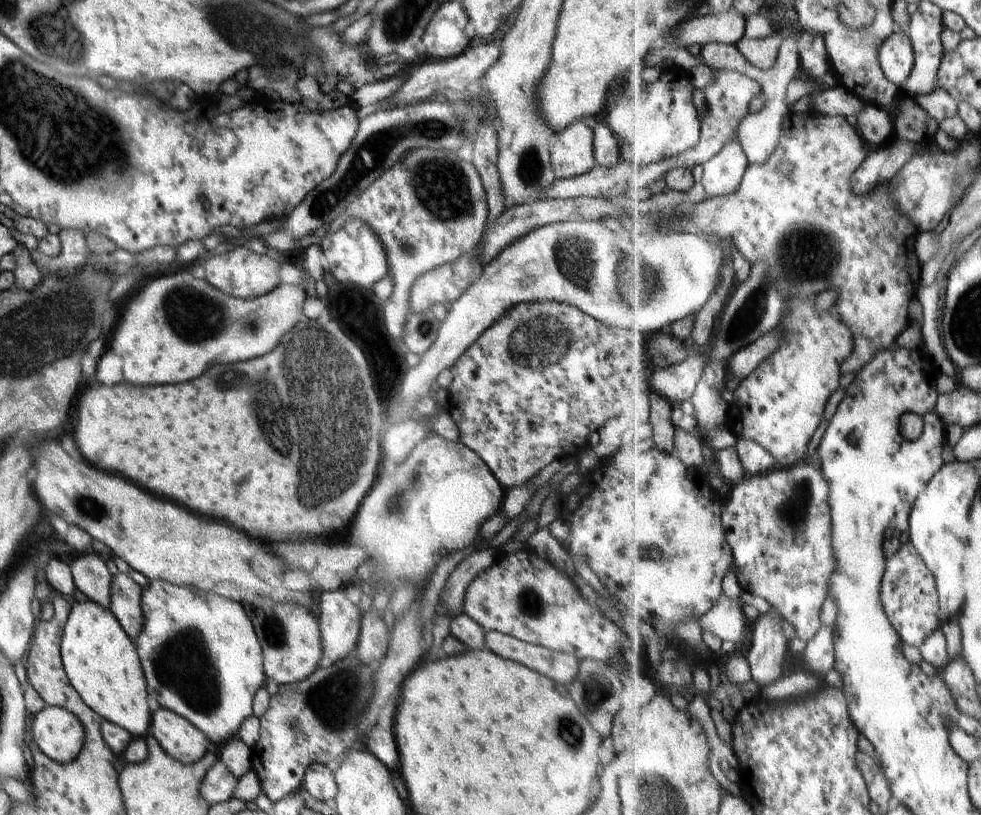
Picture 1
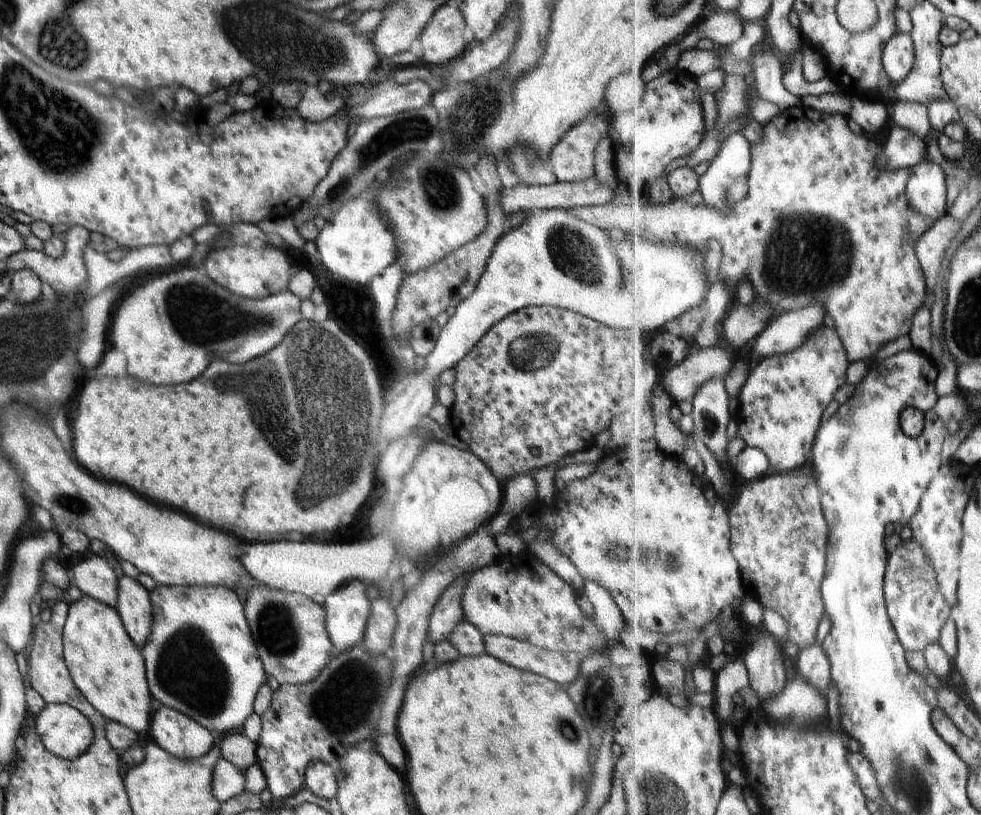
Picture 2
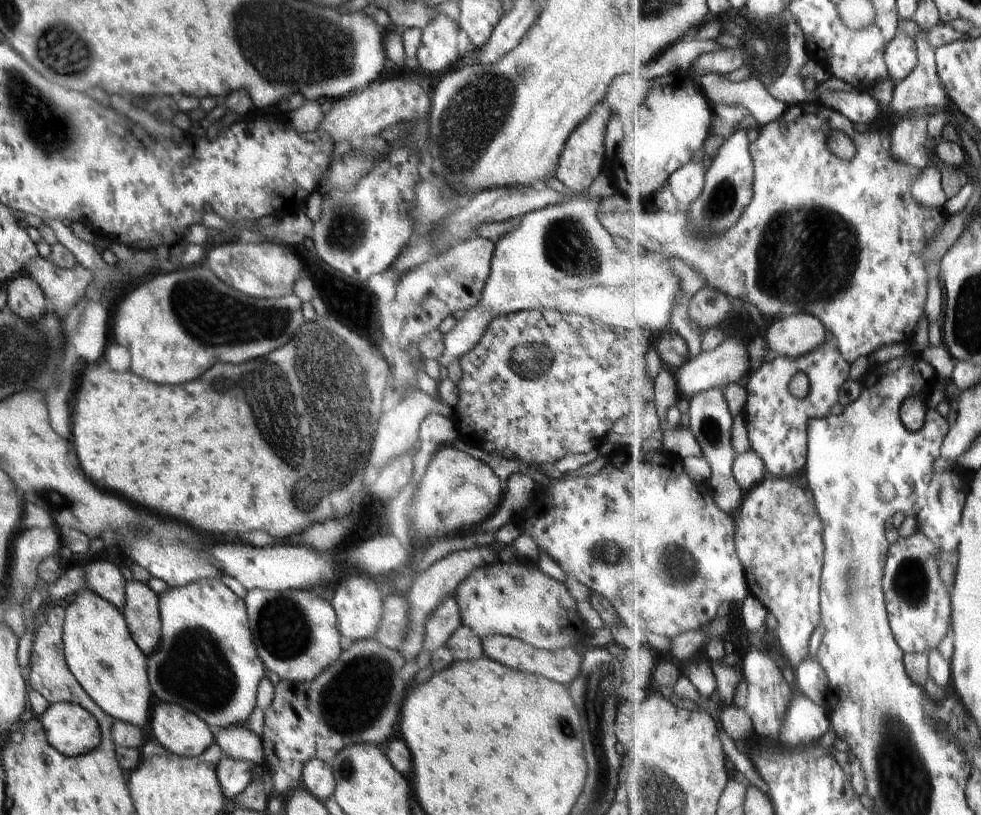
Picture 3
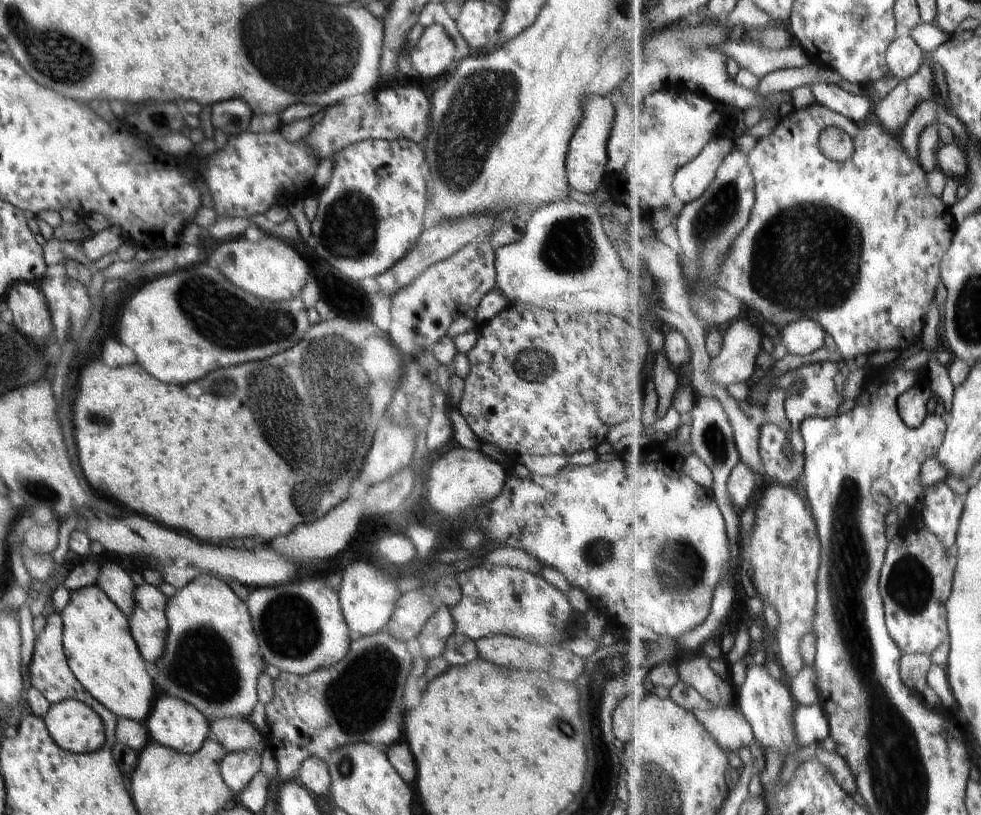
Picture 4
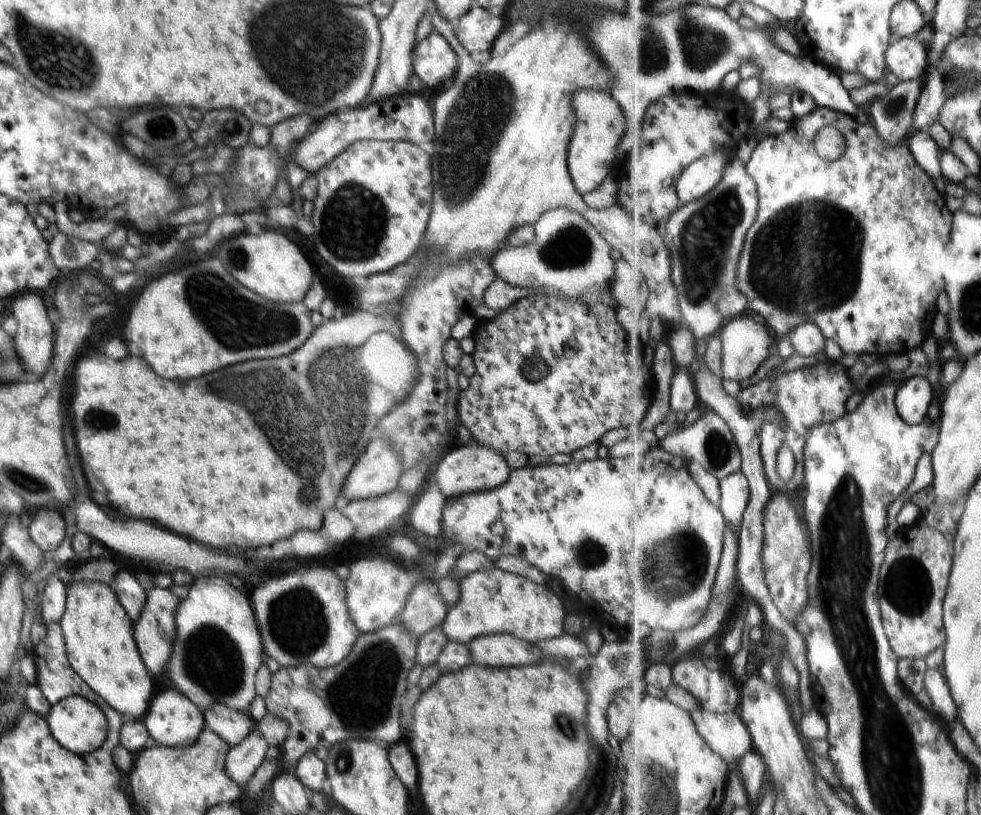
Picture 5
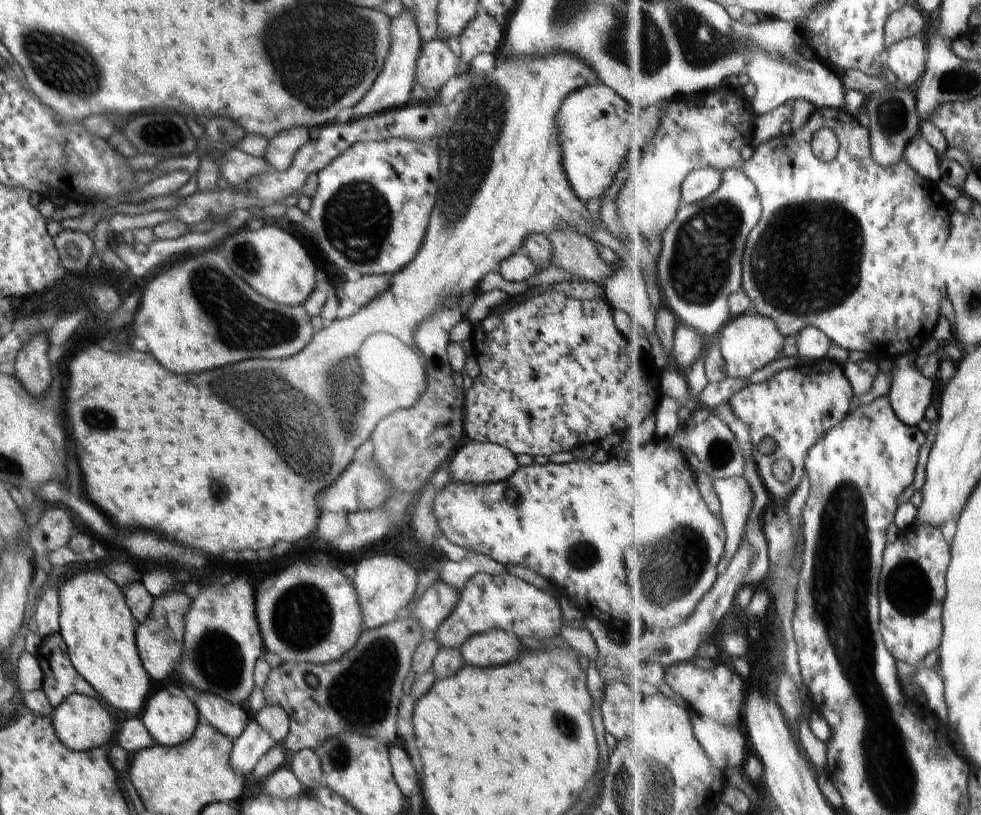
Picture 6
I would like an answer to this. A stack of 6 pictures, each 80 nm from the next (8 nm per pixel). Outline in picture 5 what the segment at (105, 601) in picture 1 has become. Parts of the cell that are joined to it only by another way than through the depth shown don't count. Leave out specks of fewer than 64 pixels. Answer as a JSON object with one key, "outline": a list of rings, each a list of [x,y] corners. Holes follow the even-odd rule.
{"outline":[[[117,570],[110,588],[116,593],[121,607],[129,614],[130,620],[135,623],[140,618],[146,604],[146,593],[142,585],[134,578],[133,572]]]}

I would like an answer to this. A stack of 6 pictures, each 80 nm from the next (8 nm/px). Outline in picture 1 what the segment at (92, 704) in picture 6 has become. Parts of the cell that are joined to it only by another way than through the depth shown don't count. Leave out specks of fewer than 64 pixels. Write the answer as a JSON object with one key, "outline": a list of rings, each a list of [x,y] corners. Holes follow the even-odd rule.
{"outline":[[[47,705],[37,713],[30,731],[37,747],[60,765],[76,760],[84,746],[84,725],[73,712],[59,706]]]}

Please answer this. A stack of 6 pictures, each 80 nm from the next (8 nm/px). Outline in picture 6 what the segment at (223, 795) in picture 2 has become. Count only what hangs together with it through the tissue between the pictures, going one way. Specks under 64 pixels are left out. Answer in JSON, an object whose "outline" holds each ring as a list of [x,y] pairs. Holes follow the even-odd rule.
{"outline":[[[250,721],[242,734],[235,738],[229,756],[230,764],[245,778],[261,756],[275,745],[275,738],[256,721]]]}

